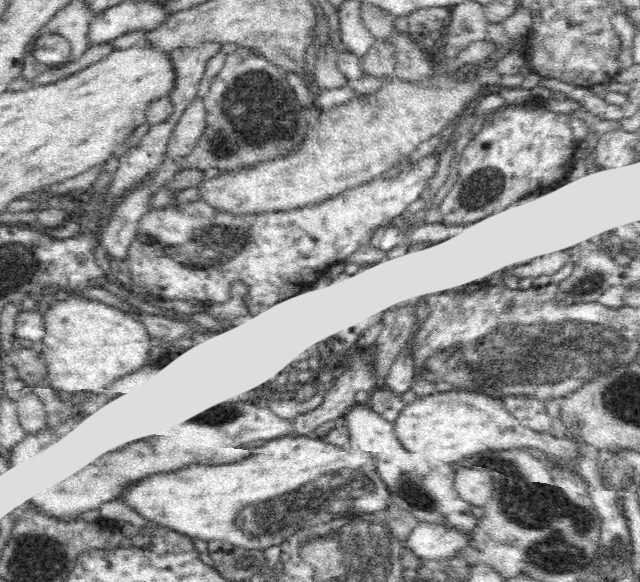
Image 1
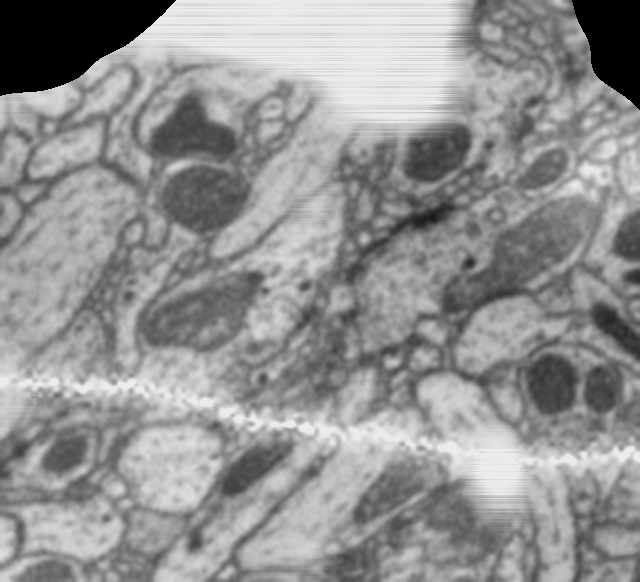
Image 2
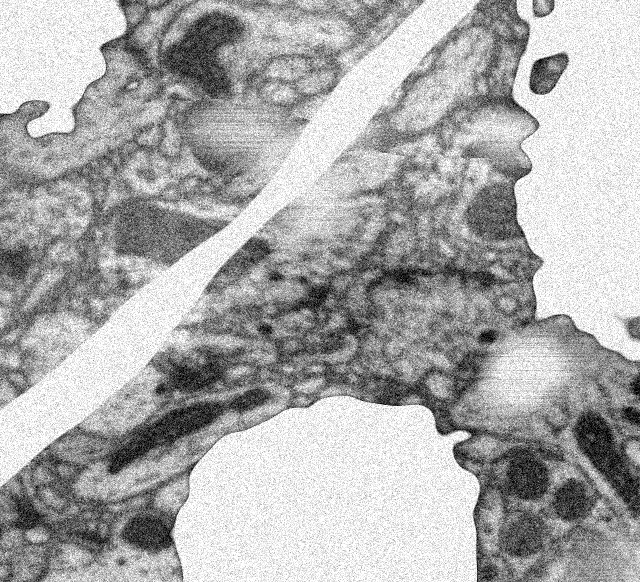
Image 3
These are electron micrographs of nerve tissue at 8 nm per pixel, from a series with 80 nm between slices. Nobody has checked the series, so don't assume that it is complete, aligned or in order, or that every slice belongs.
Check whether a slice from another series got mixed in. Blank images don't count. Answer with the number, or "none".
none

